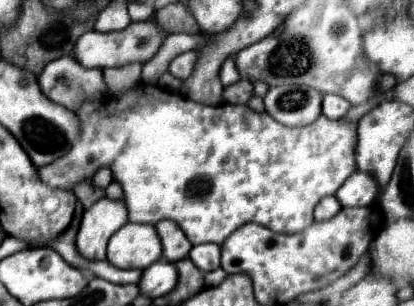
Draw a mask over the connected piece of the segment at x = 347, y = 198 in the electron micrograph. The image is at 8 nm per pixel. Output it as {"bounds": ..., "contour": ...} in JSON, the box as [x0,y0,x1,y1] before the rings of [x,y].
{"bounds":[337,170,379,206],"contour":[[[355,170],[343,186],[337,190],[337,198],[341,206],[371,206],[379,194],[377,180],[367,172]]]}

